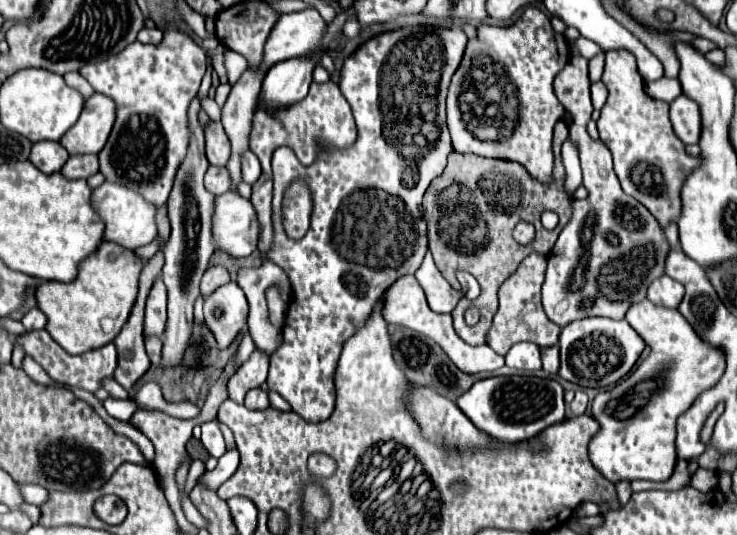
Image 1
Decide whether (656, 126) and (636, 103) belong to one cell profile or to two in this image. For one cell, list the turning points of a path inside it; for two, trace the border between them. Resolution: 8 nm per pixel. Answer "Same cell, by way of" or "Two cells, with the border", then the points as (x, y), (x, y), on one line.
Same cell, by way of (638, 120)

